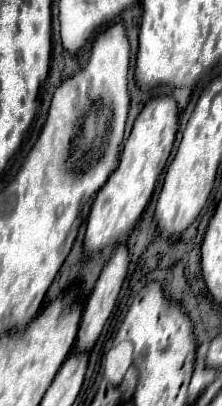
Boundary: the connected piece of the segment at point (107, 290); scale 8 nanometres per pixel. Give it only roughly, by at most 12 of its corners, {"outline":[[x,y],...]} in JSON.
{"outline":[[120,243],[86,301],[76,353],[92,351],[116,305],[128,247]]}

